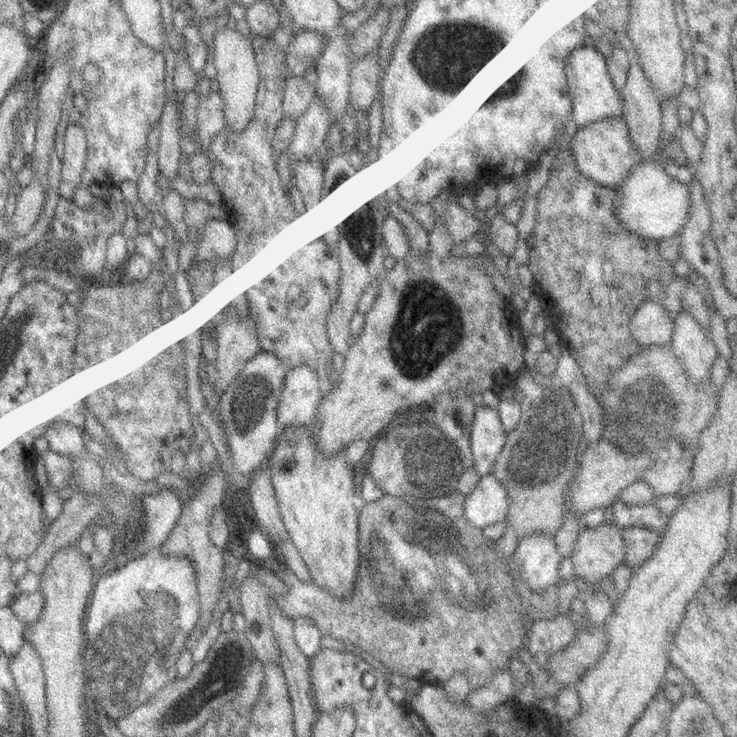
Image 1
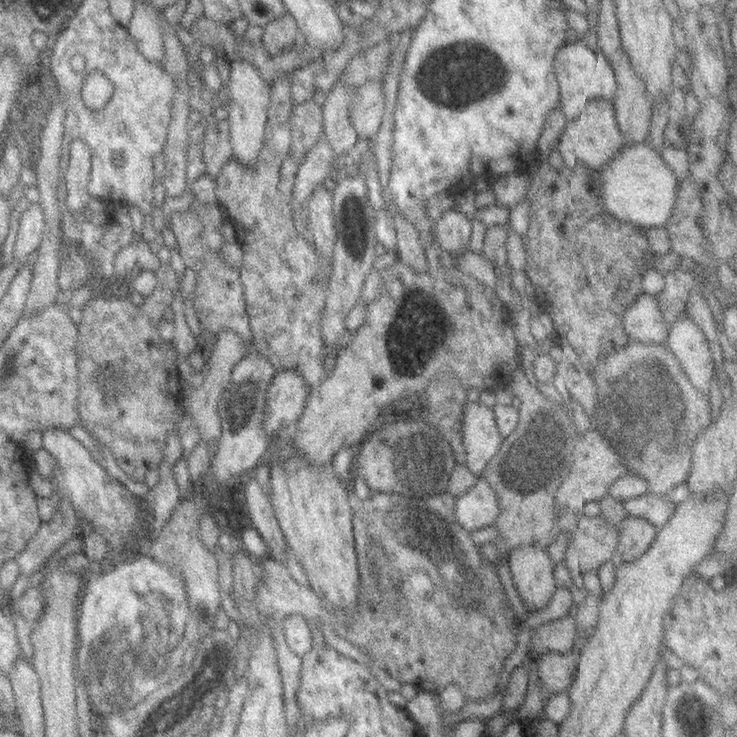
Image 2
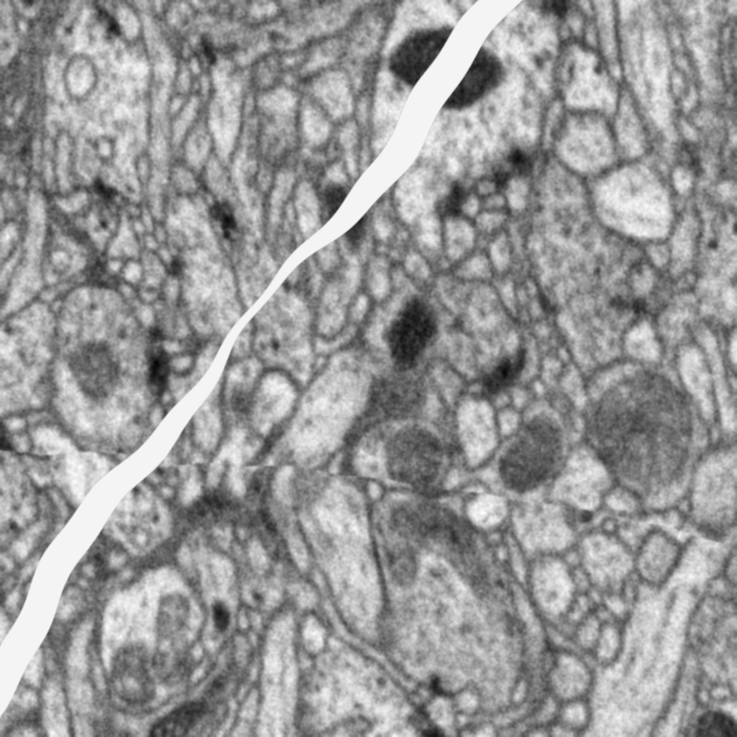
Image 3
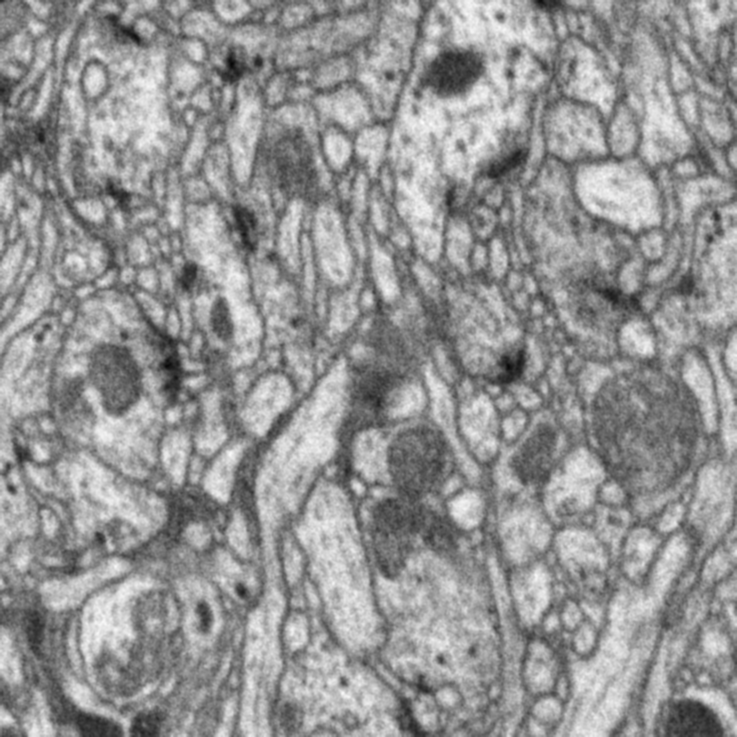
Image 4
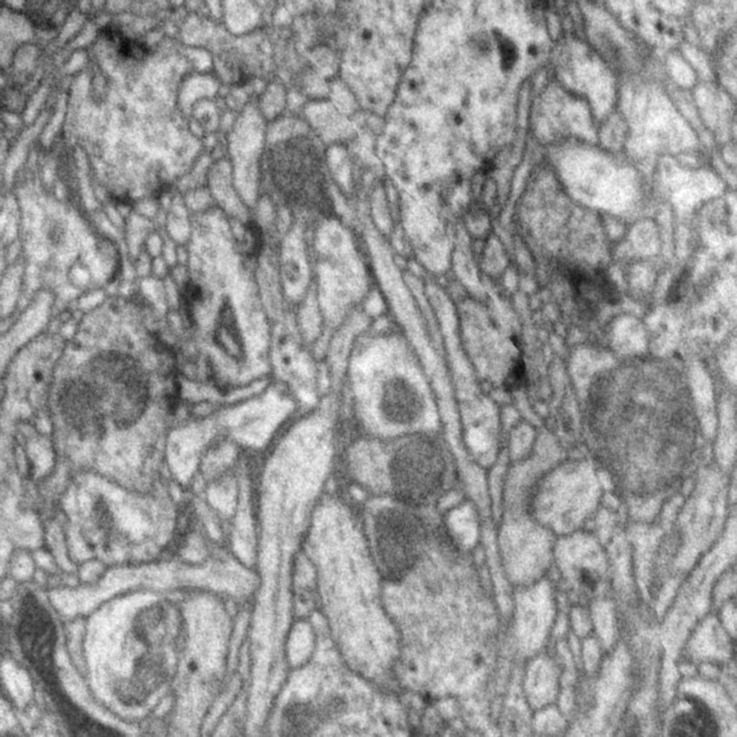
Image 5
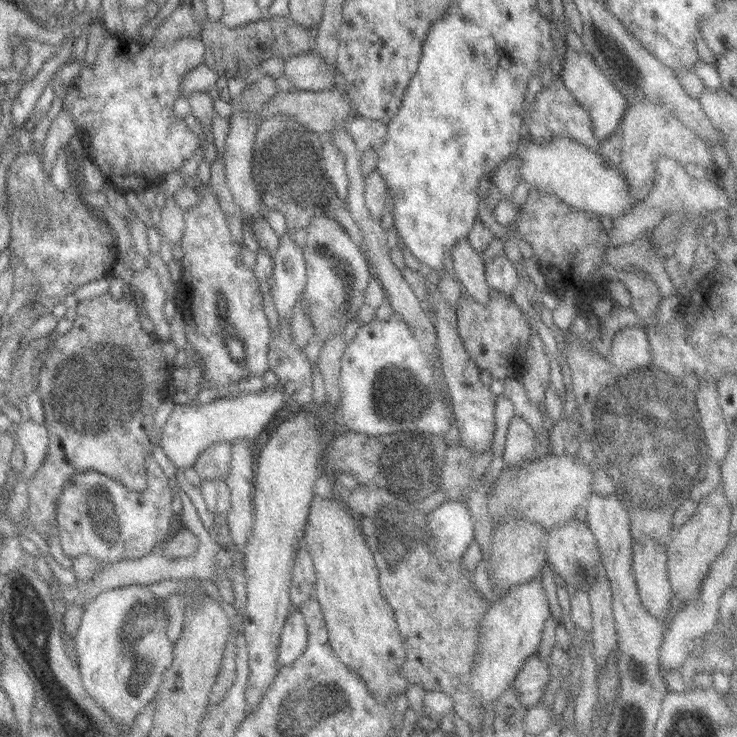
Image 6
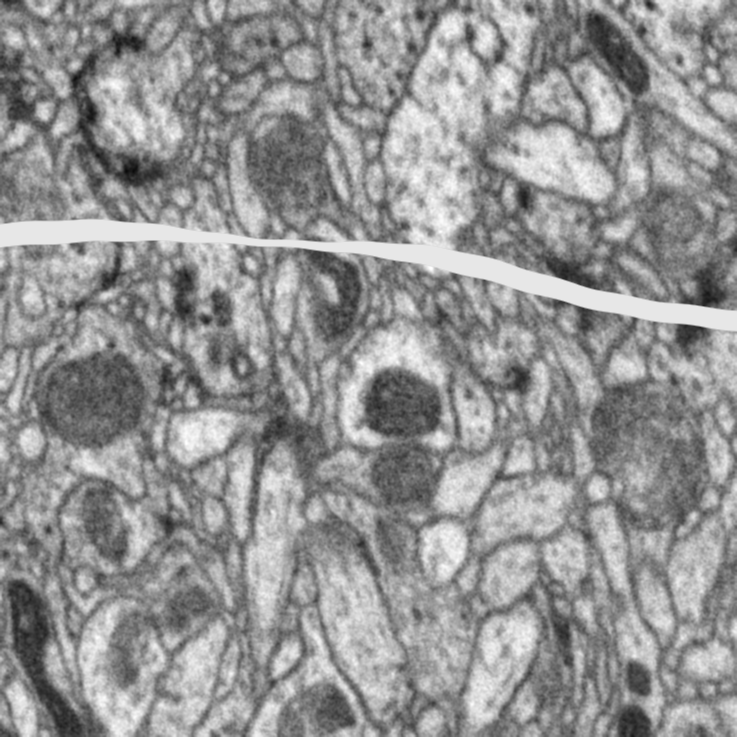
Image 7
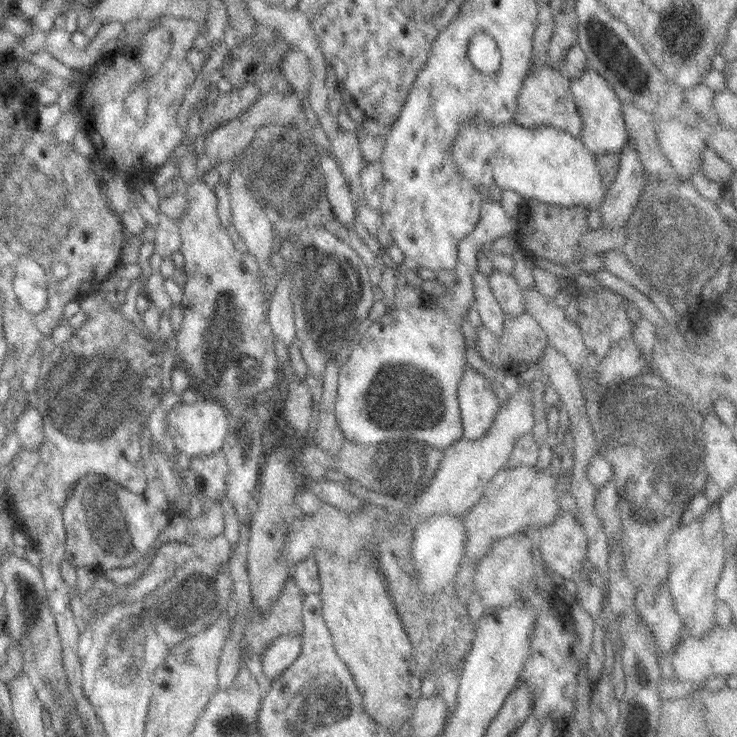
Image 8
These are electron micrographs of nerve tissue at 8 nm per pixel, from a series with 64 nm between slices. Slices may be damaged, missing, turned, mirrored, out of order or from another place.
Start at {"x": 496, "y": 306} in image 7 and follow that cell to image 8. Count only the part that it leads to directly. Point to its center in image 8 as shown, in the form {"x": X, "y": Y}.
{"x": 509, "y": 296}

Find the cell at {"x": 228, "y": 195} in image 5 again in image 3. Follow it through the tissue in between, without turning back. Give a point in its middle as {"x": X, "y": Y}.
{"x": 198, "y": 147}

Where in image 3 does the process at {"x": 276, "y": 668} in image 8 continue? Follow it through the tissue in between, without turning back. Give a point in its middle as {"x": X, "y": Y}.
{"x": 312, "y": 631}

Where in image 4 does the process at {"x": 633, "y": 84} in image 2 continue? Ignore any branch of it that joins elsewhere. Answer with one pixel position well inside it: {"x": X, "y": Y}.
{"x": 621, "y": 133}

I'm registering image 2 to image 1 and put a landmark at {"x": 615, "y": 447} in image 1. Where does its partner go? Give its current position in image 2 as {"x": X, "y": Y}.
{"x": 613, "y": 438}

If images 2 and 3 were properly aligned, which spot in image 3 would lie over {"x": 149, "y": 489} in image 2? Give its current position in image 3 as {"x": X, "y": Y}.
{"x": 168, "y": 490}

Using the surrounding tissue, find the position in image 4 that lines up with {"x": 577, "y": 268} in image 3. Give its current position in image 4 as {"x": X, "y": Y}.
{"x": 573, "y": 260}

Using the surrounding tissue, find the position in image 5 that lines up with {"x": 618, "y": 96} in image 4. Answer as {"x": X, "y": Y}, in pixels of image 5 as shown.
{"x": 613, "y": 88}

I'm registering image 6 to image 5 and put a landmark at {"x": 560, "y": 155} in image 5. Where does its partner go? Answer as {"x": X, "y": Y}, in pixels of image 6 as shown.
{"x": 565, "y": 163}

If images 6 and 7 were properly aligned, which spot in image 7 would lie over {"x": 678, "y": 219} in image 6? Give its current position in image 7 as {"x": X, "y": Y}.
{"x": 679, "y": 213}

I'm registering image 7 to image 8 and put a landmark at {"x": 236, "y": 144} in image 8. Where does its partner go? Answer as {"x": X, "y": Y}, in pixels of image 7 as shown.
{"x": 237, "y": 138}

